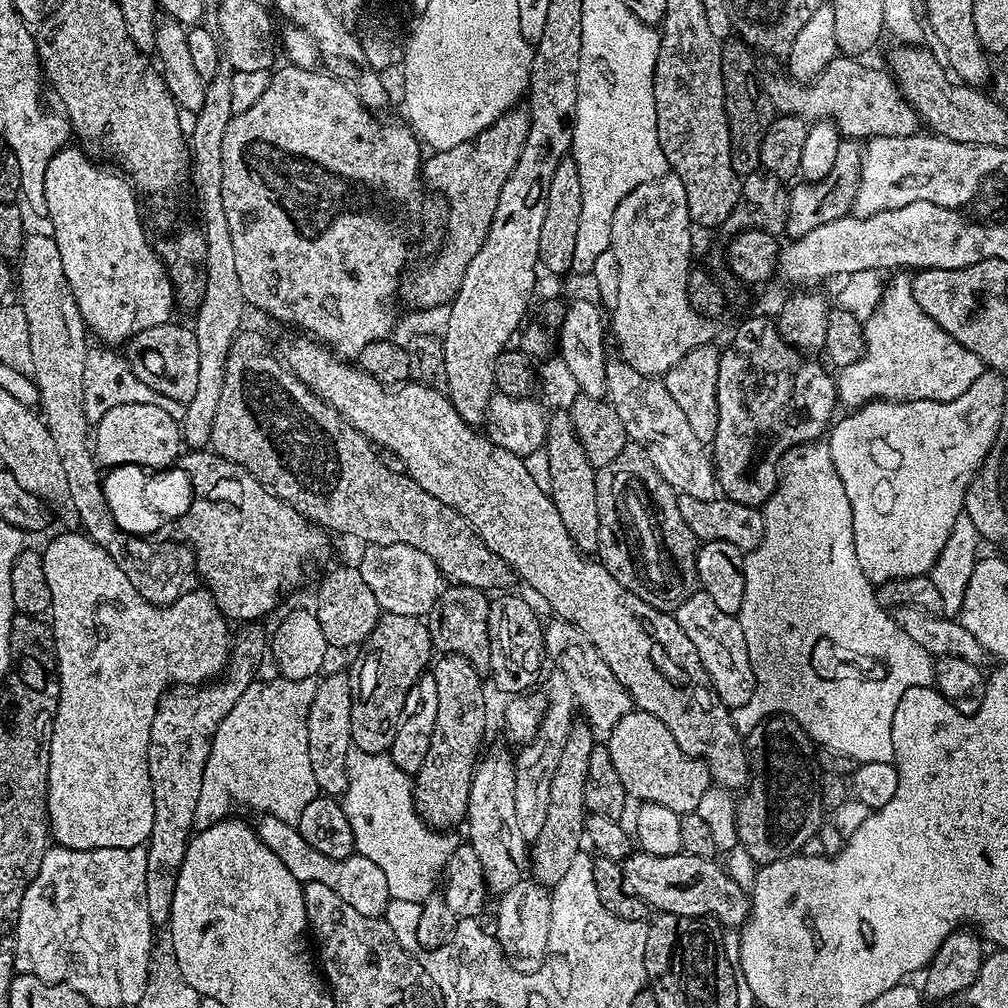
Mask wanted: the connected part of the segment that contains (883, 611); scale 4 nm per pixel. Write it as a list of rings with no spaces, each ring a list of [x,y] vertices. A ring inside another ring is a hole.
[[[805,443],[792,458],[793,460],[785,468],[783,465],[782,475],[771,493],[771,499],[763,505],[764,541],[756,548],[751,549],[744,557],[744,597],[742,598],[738,619],[742,626],[742,634],[746,638],[746,646],[750,654],[750,666],[754,670],[756,685],[750,702],[746,702],[742,707],[735,709],[734,723],[736,729],[744,734],[747,733],[747,728],[757,727],[756,729],[759,729],[761,727],[761,725],[759,726],[760,720],[766,719],[771,712],[785,712],[786,715],[793,716],[808,731],[810,739],[817,740],[822,747],[829,748],[830,751],[837,752],[840,756],[845,756],[846,759],[852,760],[851,762],[856,764],[886,762],[890,764],[894,761],[894,738],[892,737],[894,710],[898,710],[898,702],[902,698],[902,694],[906,694],[906,690],[927,688],[933,683],[934,657],[931,652],[928,652],[922,646],[913,644],[910,634],[906,634],[897,626],[889,609],[883,608],[878,602],[876,588],[872,581],[866,578],[862,566],[858,566],[858,554],[854,550],[850,498],[846,498],[842,478],[838,478],[838,474],[834,470],[834,462],[830,458],[827,443]],[[872,640],[896,640],[892,652],[880,652],[876,656],[878,663],[885,664],[888,667],[885,672],[875,672],[872,669],[872,656],[868,653],[872,648]]]

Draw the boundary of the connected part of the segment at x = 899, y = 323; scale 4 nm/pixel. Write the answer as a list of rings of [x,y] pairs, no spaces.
[[[904,274],[893,276],[896,277],[887,281],[876,309],[869,314],[868,320],[863,321],[864,352],[858,362],[839,369],[835,377],[839,403],[849,404],[847,407],[852,410],[891,397],[895,388],[936,388],[939,384],[960,384],[969,388],[986,371],[984,361],[978,358],[978,354],[974,354],[974,350],[962,346],[949,332],[943,332],[936,321],[922,311],[912,293],[911,279]]]

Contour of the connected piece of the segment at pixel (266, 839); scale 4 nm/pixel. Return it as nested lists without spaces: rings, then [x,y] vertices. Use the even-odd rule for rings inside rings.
[[[264,816],[261,823],[257,823],[257,836],[264,845],[274,851],[276,857],[282,859],[283,865],[290,870],[294,878],[302,884],[319,882],[322,886],[328,886],[330,890],[338,894],[338,898],[349,903],[358,914],[365,914],[367,917],[380,918],[389,902],[386,875],[374,862],[368,858],[353,853],[344,859],[329,858],[315,850],[304,838],[301,837],[299,829],[281,819],[273,816]]]

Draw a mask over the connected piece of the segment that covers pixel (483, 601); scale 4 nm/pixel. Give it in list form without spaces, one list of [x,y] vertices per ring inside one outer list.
[[[453,583],[441,592],[438,602],[427,617],[428,633],[437,653],[466,658],[484,674],[491,669],[490,630],[488,629],[489,597],[479,588]]]

